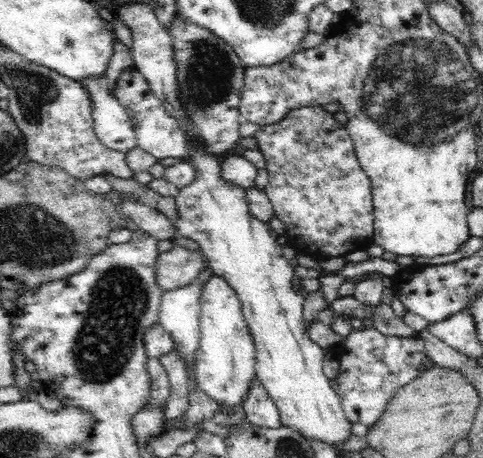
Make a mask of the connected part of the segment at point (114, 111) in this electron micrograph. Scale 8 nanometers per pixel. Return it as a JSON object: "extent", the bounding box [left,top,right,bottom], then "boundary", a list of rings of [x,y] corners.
{"extent":[81,73,136,154],"boundary":[[[105,73],[97,78],[89,76],[81,80],[91,95],[93,105],[93,128],[99,141],[107,148],[126,154],[136,147],[136,133],[127,111],[118,98],[110,93]]]}

